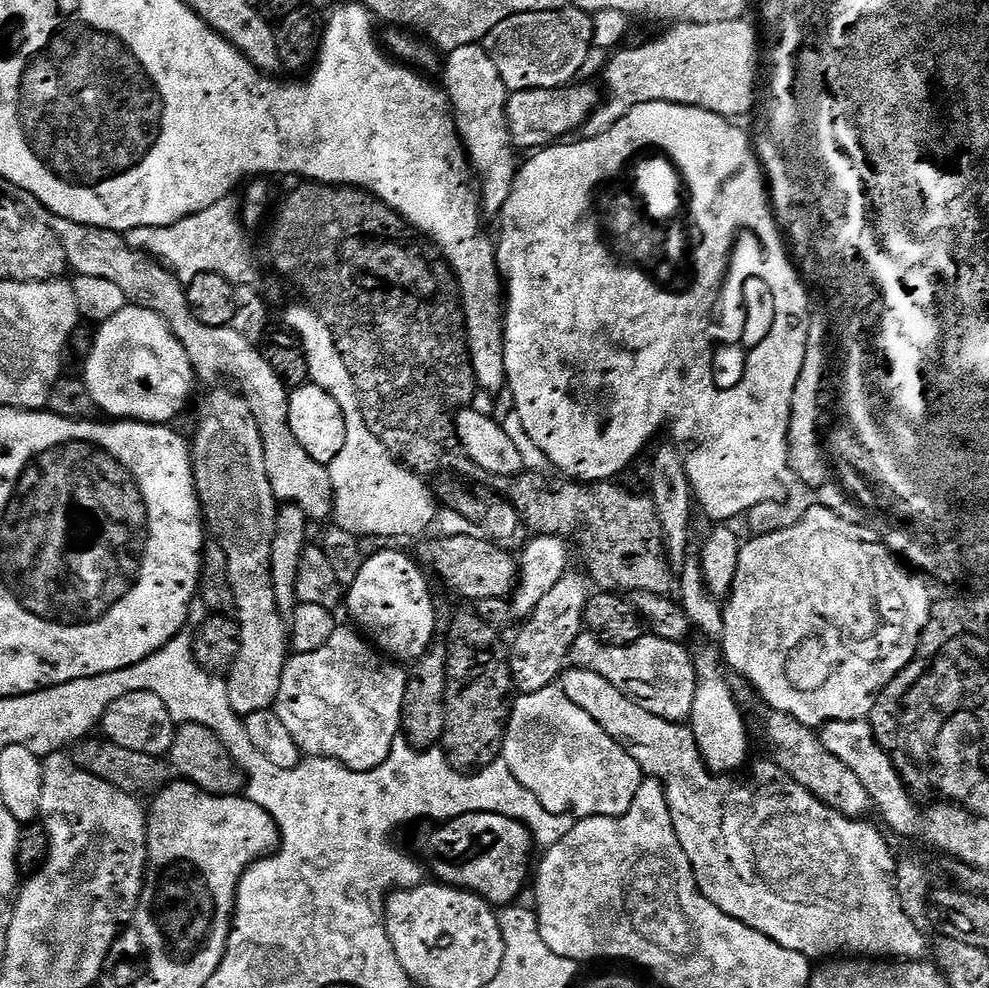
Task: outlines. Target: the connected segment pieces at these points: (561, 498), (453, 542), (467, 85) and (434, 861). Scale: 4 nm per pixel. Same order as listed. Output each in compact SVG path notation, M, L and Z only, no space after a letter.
M536 472L517 477L518 485L508 490L509 500L529 531L541 536L569 538L578 534L580 552L591 583L606 592L669 595L674 586L660 534L657 508L649 495L632 494L615 481L591 486L576 480L550 480Z
M440 536L436 540L428 540L420 548L418 560L425 569L430 570L453 592L464 600L499 600L511 597L518 583L518 560L507 547L476 537Z
M467 44L447 53L443 68L444 92L449 100L456 131L464 146L467 163L475 175L476 172L480 175L478 195L483 211L498 214L510 198L512 183L516 181L518 171L518 152L509 137L505 121L505 106L508 104L510 90L502 82L493 60L480 44Z
M471 812L459 816L457 820L441 823L424 840L424 856L426 868L432 872L437 881L448 884L451 888L461 888L464 892L473 892L475 896L482 897L487 904L493 906L515 905L519 901L520 893L525 891L530 880L530 865L534 841L532 833L525 824L519 820L511 820L508 816L494 814L493 812Z

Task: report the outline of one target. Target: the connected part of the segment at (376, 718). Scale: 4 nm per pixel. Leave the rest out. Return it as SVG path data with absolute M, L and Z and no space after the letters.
M337 626L326 646L310 650L310 654L297 652L285 663L274 711L305 757L336 760L355 772L369 772L386 762L401 735L402 698L406 698L408 672L381 655L355 627L349 627Z

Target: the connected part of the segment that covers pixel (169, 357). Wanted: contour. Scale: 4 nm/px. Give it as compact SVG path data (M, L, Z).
M127 306L99 325L88 361L84 363L82 379L90 390L97 409L108 415L105 417L138 420L142 424L171 425L172 419L183 410L184 403L192 392L194 373L184 343L172 333L168 323L158 314L154 314L154 310Z

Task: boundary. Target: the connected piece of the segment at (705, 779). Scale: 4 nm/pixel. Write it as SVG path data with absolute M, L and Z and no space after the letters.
M569 667L561 675L558 686L566 694L566 698L570 698L570 702L574 702L574 706L582 706L582 710L586 710L586 714L590 714L590 718L594 718L594 722L598 722L598 726L602 726L602 730L606 730L606 734L610 734L610 738L614 738L623 748L628 749L630 758L634 758L634 762L638 762L640 771L645 777L658 780L664 785L664 793L668 799L670 814L674 822L674 834L678 834L680 849L690 862L696 885L700 887L700 893L711 904L718 906L718 910L722 910L722 913L758 930L759 934L764 934L774 942L778 942L778 946L786 946L786 950L794 950L798 954L808 957L812 962L820 962L825 958L836 958L841 954L847 954L852 958L895 958L900 962L919 960L925 955L923 953L924 936L920 933L921 929L906 914L906 910L902 910L902 902L898 902L897 857L892 857L892 852L888 849L883 834L874 825L867 824L869 822L867 819L843 816L838 810L823 804L818 798L814 798L814 794L810 794L810 790L806 790L806 786L798 786L798 782L790 779L774 762L753 766L753 784L743 784L740 780L731 780L734 778L728 774L715 775L704 764L694 734L687 723L675 724L642 710L642 706L638 706L629 696L622 694L614 686L610 686L610 682L606 682L606 678L602 678L602 674L594 674L585 668Z

